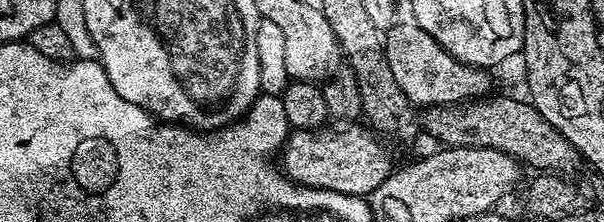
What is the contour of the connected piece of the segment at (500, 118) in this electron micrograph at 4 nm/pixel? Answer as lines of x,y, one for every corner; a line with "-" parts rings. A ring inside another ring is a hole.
505,96
490,98
481,97
479,100
462,101
459,104
430,106
423,111
422,126
425,131
429,130
436,138
441,138
445,147
450,146
489,146
498,152
511,154
523,165
530,165
538,172
553,172
573,177
581,166
584,166
582,157
572,143
552,127
550,122
544,120
537,108
528,103
517,102

